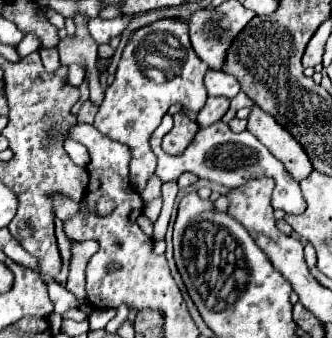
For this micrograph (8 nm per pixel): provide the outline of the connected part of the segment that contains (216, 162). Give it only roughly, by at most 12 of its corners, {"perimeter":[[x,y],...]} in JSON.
{"perimeter":[[217,121],[167,155],[151,135],[161,181],[193,173],[229,189],[271,177],[273,209],[303,213],[299,183],[249,131]]}

